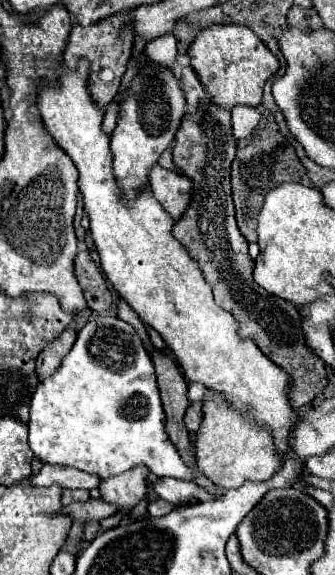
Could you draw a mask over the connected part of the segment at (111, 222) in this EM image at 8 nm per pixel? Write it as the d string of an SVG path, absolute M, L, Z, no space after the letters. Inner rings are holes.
M80 60L80 66L76 72L64 68L64 74L60 78L60 86L44 86L38 94L38 110L42 114L46 130L52 134L56 144L74 160L78 172L80 172L80 192L84 196L84 208L90 216L90 232L96 244L96 250L100 254L100 264L108 280L112 282L114 290L138 312L138 316L144 320L144 324L152 326L166 344L174 350L178 364L184 370L184 376L188 382L200 382L208 390L220 394L226 402L230 402L236 410L242 410L244 416L258 426L268 428L268 432L274 438L276 454L282 458L296 458L296 454L290 448L290 436L292 428L296 426L300 414L290 406L290 378L288 374L276 366L272 360L268 360L262 350L256 346L252 338L240 338L238 334L238 322L234 316L220 306L216 306L212 298L210 286L204 282L202 270L192 262L190 254L180 246L180 242L172 236L174 220L166 210L162 210L160 202L148 192L140 192L136 200L124 200L120 186L116 186L114 174L112 174L112 152L110 152L110 136L102 132L102 110L92 102L88 88L88 62Z

